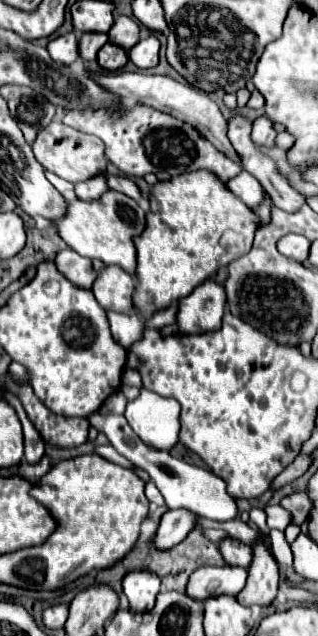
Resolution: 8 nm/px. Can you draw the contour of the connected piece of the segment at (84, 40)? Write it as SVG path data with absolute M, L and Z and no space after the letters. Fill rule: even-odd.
M82 33L80 37L80 51L82 61L96 59L98 51L108 43L108 33Z

